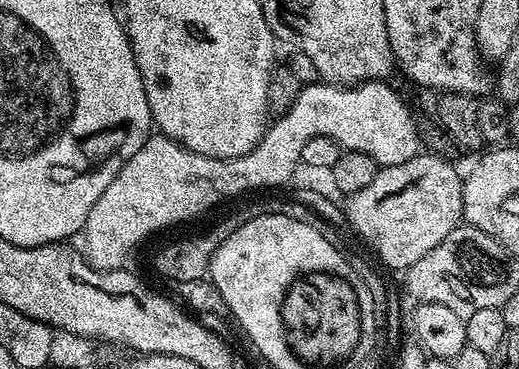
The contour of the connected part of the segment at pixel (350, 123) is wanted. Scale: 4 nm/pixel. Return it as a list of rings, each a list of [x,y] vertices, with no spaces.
[[[364,81],[358,87],[340,87],[330,83],[304,84],[293,107],[289,107],[287,113],[278,114],[263,130],[263,137],[257,147],[253,147],[253,151],[243,157],[231,157],[227,161],[195,153],[171,137],[153,133],[123,164],[113,182],[90,208],[81,230],[81,251],[85,262],[93,269],[120,269],[127,263],[125,261],[129,252],[145,237],[187,221],[198,213],[214,210],[211,201],[218,206],[225,202],[226,197],[235,197],[246,189],[271,189],[274,185],[285,184],[294,175],[295,168],[300,168],[301,147],[305,147],[305,143],[309,143],[309,139],[314,137],[332,137],[344,150],[367,153],[380,167],[400,165],[418,157],[421,152],[419,129],[415,126],[415,117],[411,114],[410,107],[383,81]]]

